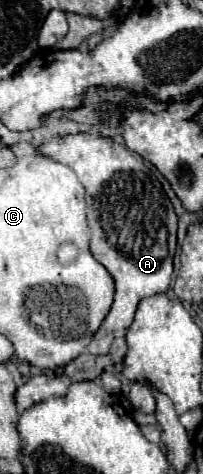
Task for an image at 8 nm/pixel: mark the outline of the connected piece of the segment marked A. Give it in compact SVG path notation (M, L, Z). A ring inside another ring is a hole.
M78 133L44 141L38 147L42 157L54 159L70 167L86 191L86 219L90 227L90 253L104 265L114 281L114 301L100 329L94 333L88 351L94 355L106 353L114 333L132 323L138 301L164 293L172 279L170 231L176 215L172 203L144 159L124 145L100 133Z

